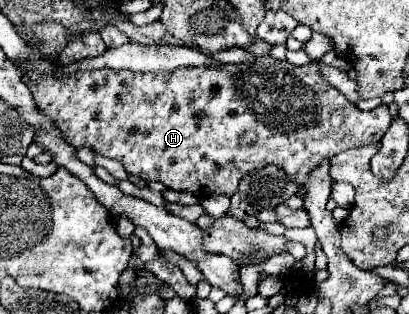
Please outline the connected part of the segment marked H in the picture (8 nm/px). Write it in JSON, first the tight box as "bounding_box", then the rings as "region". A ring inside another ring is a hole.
{"bounding_box":[23,56,391,199],"region":[[[261,56],[261,58],[255,58],[253,62],[249,64],[227,64],[223,68],[207,68],[207,66],[187,66],[187,68],[177,68],[171,72],[131,72],[131,70],[109,70],[109,68],[101,68],[101,70],[89,70],[89,72],[75,72],[75,74],[63,74],[63,80],[51,80],[51,76],[39,76],[39,74],[25,74],[23,76],[23,82],[29,86],[29,90],[33,92],[35,100],[37,100],[37,106],[39,110],[43,110],[45,114],[49,114],[57,128],[61,130],[63,138],[75,146],[75,148],[89,148],[93,152],[99,152],[101,156],[107,156],[107,158],[115,158],[119,160],[125,170],[129,174],[135,174],[139,178],[145,178],[147,182],[153,182],[153,180],[159,180],[163,182],[167,188],[179,192],[189,192],[195,197],[201,199],[207,194],[227,194],[231,196],[235,190],[237,190],[237,184],[239,180],[253,172],[255,168],[263,168],[265,164],[277,164],[279,168],[283,168],[289,176],[289,180],[297,182],[301,188],[303,184],[307,182],[309,178],[309,172],[313,168],[317,168],[321,164],[323,158],[333,158],[335,154],[339,152],[345,152],[349,148],[355,148],[355,146],[365,146],[365,144],[379,144],[381,138],[385,136],[387,128],[391,126],[391,116],[389,116],[389,110],[387,106],[379,106],[371,112],[363,112],[359,108],[355,108],[339,90],[335,90],[333,86],[329,86],[321,74],[319,74],[319,66],[315,62],[307,64],[307,66],[293,66],[289,64],[287,60],[275,60],[271,56]],[[235,86],[249,86],[249,94],[241,96],[241,92],[235,88]]]}

